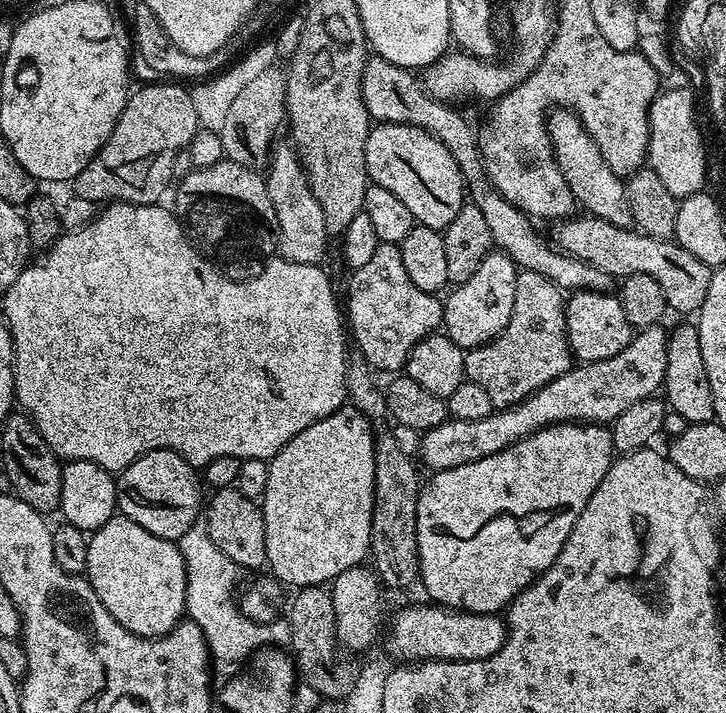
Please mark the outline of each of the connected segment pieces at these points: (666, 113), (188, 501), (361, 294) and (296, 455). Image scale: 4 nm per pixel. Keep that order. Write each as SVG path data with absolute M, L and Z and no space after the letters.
M688 88L661 91L648 111L648 158L650 167L662 178L666 190L677 198L692 196L705 187L708 156L704 153L704 136L696 121L696 100Z
M150 450L116 476L116 507L119 515L130 518L163 540L179 542L182 534L201 519L206 492L197 469L174 450Z
M381 244L374 255L363 266L358 266L348 280L348 306L346 302L346 324L350 329L350 340L356 343L355 351L363 356L369 368L377 373L396 374L407 365L410 350L422 342L422 338L433 335L443 325L444 305L439 295L418 290L402 266L402 254L398 244Z
M345 406L306 426L302 434L294 434L278 454L274 454L271 460L267 461L266 468L268 473L264 476L264 500L262 507L264 510L264 525L266 526L266 558L268 559L266 568L275 579L279 580L281 585L292 587L292 590L301 588L315 588L317 586L327 585L342 570L363 565L366 557L369 555L372 546L372 507L374 506L374 438L372 437L373 426L368 419L351 406Z

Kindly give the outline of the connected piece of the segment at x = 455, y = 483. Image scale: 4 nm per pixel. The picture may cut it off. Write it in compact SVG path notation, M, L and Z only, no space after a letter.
M558 423L549 424L538 429L529 436L522 437L520 441L498 450L498 454L490 454L486 458L478 458L478 462L466 462L462 466L454 466L450 470L432 472L423 481L418 498L418 558L420 559L419 583L424 583L428 591L428 600L446 608L454 608L458 612L477 612L478 614L500 614L511 604L512 599L522 590L529 588L543 572L558 558L566 538L570 538L570 530L574 530L574 522L586 510L586 502L590 502L590 494L598 490L598 482L606 474L606 470L614 459L611 431L603 423Z

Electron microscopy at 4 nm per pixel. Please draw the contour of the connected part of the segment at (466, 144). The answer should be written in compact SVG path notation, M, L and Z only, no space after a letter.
M369 55L364 73L362 74L362 98L366 102L366 110L369 117L373 121L381 124L409 124L410 126L418 126L428 132L434 133L442 143L450 150L450 154L454 154L454 162L458 162L460 172L464 176L464 187L466 189L467 199L474 205L478 206L478 210L482 210L483 216L486 217L486 227L490 229L493 245L517 264L519 269L523 271L540 274L549 278L550 281L558 285L563 292L573 291L592 291L605 292L609 291L614 284L614 278L605 271L598 270L597 267L590 266L582 259L576 259L568 253L562 252L555 248L549 241L548 243L532 228L533 223L523 212L518 211L513 204L506 202L502 198L502 194L488 180L488 175L484 173L484 158L480 154L480 141L478 139L477 129L468 125L468 120L453 105L443 104L441 100L436 100L429 94L427 88L419 79L416 80L411 71L406 68L400 68L394 62L387 61L378 55Z

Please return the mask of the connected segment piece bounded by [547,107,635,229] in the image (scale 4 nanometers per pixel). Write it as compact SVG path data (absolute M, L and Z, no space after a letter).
M557 107L549 113L547 122L548 137L551 139L556 164L559 172L566 178L577 203L591 216L600 217L603 221L623 229L633 229L635 224L630 211L627 185L610 170L597 144L590 138L575 112Z

